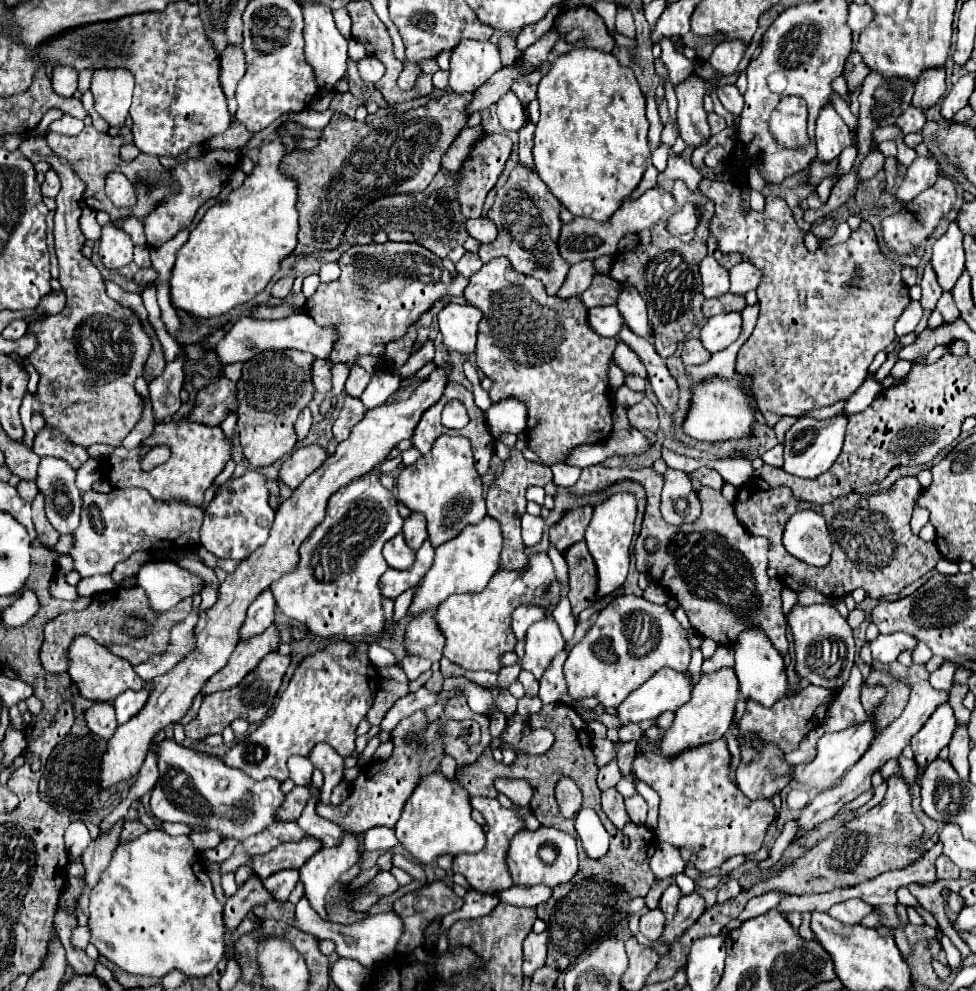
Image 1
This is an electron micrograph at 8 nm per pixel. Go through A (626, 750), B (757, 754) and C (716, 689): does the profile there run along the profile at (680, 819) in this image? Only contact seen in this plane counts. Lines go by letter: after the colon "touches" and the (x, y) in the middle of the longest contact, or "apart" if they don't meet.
A: touches (635, 757)
B: touches (747, 797)
C: touches (687, 749)

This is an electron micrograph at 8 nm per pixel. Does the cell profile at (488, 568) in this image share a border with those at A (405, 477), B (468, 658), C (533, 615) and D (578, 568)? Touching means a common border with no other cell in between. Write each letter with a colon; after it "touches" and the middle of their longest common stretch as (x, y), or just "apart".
A: touches (461, 531)
B: touches (467, 593)
C: apart
D: apart

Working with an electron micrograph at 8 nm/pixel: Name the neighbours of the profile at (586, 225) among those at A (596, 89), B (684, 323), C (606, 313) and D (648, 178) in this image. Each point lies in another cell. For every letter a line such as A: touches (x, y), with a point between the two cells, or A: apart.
A: touches (607, 219)
B: touches (658, 221)
C: apart
D: touches (643, 193)

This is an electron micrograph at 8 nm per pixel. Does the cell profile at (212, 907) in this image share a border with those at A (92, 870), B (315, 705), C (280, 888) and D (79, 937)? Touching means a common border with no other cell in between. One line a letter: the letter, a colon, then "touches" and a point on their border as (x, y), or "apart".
A: touches (107, 865)
B: apart
C: apart
D: touches (90, 932)

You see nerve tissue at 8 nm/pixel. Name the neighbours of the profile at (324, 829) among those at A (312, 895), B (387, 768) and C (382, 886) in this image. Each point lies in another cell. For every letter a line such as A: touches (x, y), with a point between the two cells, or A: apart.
A: touches (339, 843)
B: touches (330, 820)
C: apart

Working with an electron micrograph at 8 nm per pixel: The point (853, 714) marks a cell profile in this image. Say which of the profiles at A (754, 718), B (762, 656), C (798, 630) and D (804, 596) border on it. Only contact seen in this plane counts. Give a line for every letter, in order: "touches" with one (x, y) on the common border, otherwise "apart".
A: touches (829, 707)
B: apart
C: touches (848, 676)
D: apart

